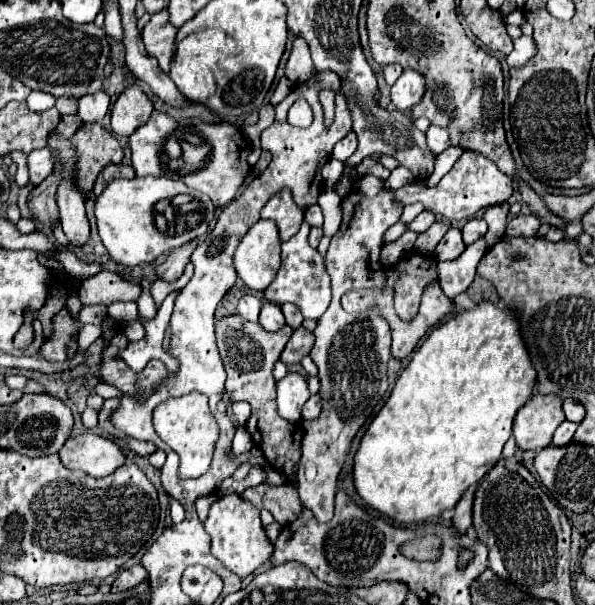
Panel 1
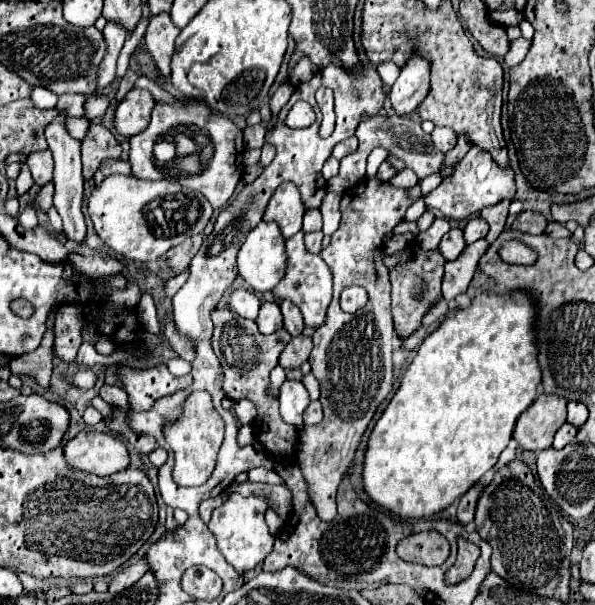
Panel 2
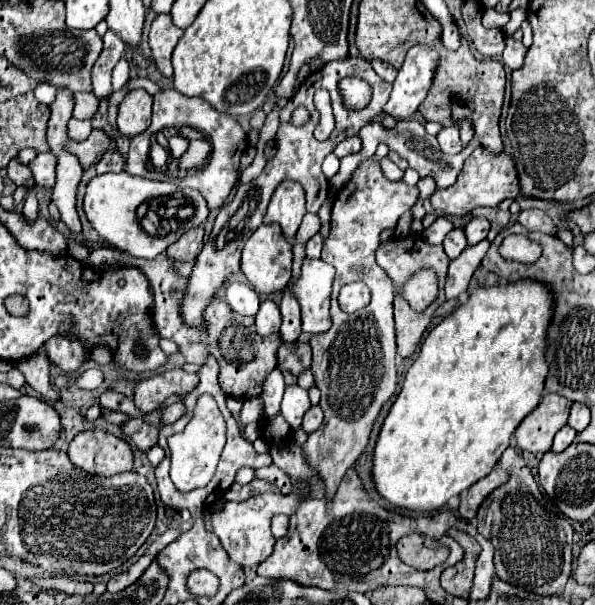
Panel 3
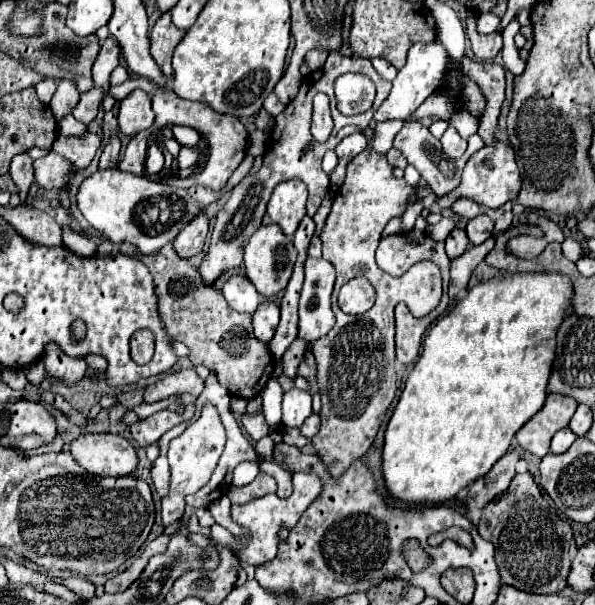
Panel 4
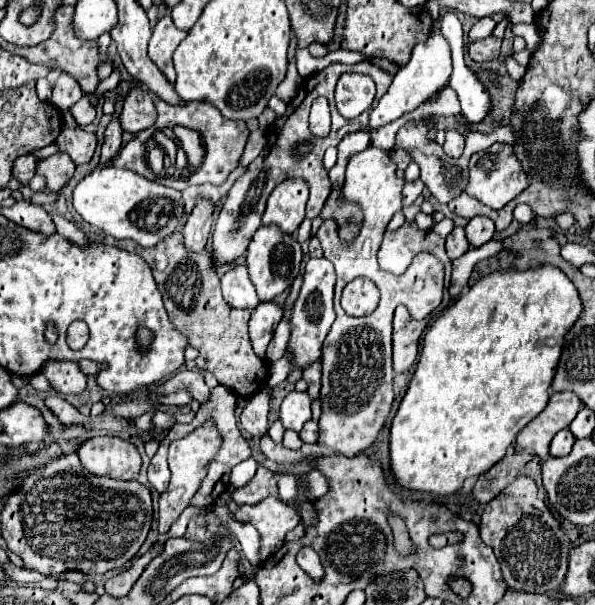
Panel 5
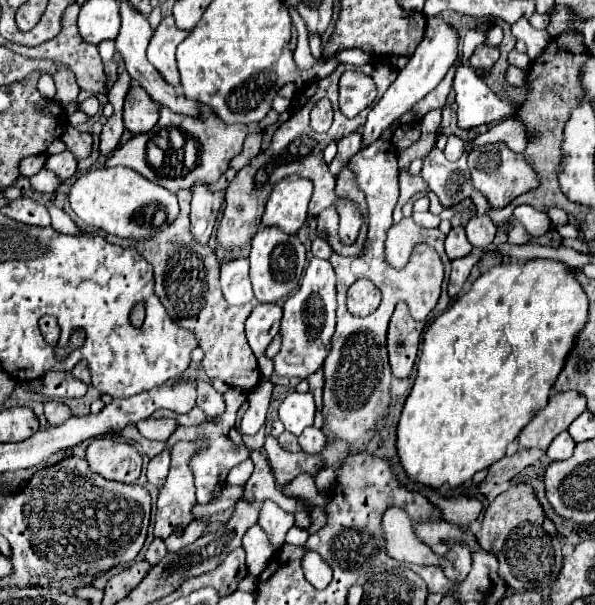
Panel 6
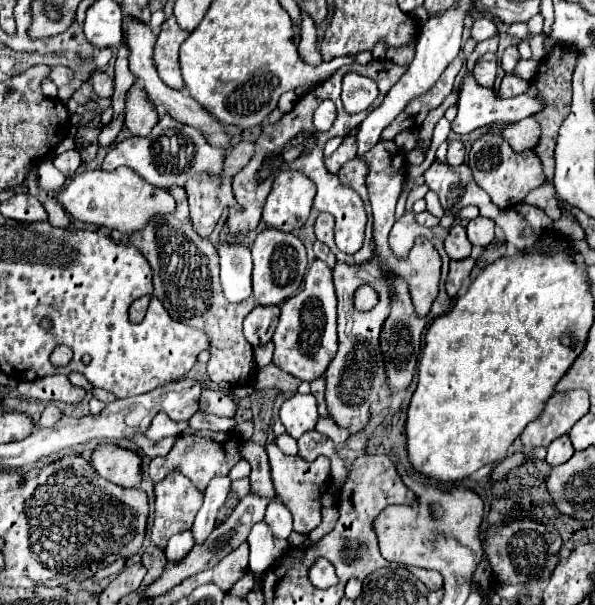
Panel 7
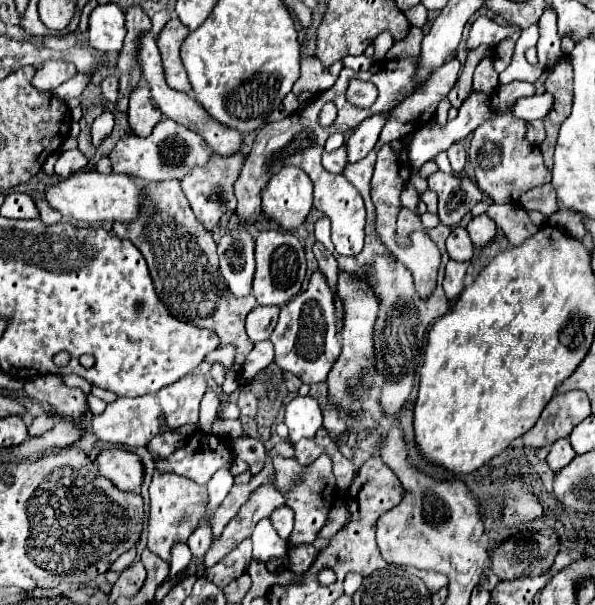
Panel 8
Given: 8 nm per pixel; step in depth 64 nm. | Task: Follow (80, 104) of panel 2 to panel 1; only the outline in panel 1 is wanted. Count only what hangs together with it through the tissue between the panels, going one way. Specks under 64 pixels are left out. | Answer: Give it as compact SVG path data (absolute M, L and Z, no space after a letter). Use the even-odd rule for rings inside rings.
M62 96L62 98L58 98L56 100L56 108L58 108L58 112L64 115L75 115L76 108L78 108L78 100L76 98L66 98L66 96Z

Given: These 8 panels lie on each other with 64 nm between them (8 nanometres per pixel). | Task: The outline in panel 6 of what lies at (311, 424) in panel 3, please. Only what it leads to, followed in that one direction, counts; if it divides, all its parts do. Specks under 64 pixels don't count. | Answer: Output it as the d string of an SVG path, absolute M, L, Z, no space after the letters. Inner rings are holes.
M315 426L305 428L304 432L298 436L298 442L300 442L302 450L306 450L308 454L316 454L328 444L324 433Z

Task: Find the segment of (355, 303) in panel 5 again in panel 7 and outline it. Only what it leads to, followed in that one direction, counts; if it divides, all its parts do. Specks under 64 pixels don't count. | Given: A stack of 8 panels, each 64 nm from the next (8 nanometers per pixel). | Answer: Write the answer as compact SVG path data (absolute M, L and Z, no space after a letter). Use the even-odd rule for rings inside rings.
M362 284L356 292L354 292L354 306L362 312L368 312L376 306L378 302L378 292L374 292L374 288L370 288L368 284Z

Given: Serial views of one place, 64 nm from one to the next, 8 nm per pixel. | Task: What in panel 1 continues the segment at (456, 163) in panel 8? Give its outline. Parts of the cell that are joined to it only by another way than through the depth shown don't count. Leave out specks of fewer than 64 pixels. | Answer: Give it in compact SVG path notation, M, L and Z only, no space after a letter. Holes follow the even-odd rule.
M430 126L426 130L426 144L430 148L432 154L440 154L442 150L446 150L450 144L448 144L448 132L444 132L444 128L436 128L436 126Z

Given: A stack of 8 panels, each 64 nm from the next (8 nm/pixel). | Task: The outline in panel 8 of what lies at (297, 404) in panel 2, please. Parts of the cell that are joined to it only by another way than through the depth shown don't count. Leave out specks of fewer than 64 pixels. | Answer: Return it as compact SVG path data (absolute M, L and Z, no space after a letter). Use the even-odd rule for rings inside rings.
M296 396L284 412L284 424L290 430L290 440L298 442L300 438L310 438L322 426L322 412L312 396Z

